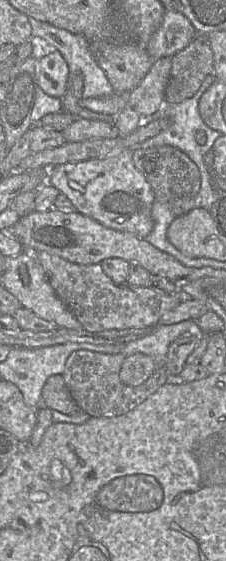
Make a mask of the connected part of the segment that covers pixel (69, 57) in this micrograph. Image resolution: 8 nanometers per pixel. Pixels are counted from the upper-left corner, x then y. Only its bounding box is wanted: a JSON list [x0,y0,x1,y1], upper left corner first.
[28,18,115,99]

